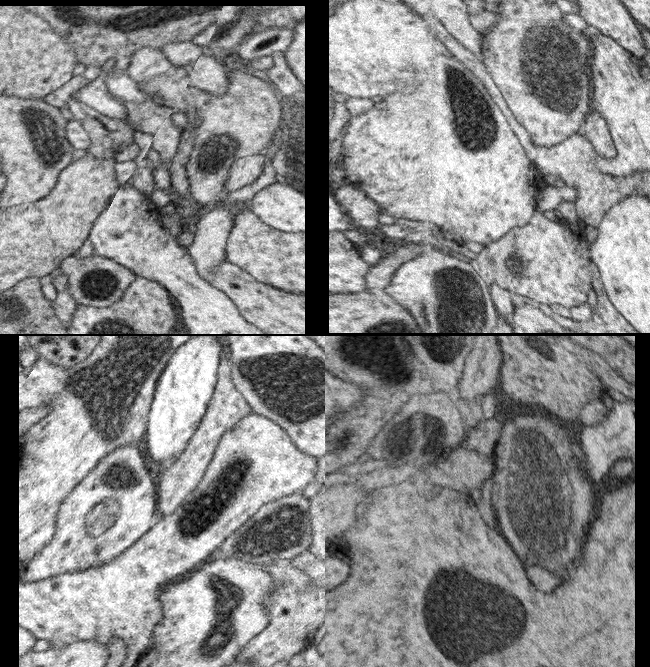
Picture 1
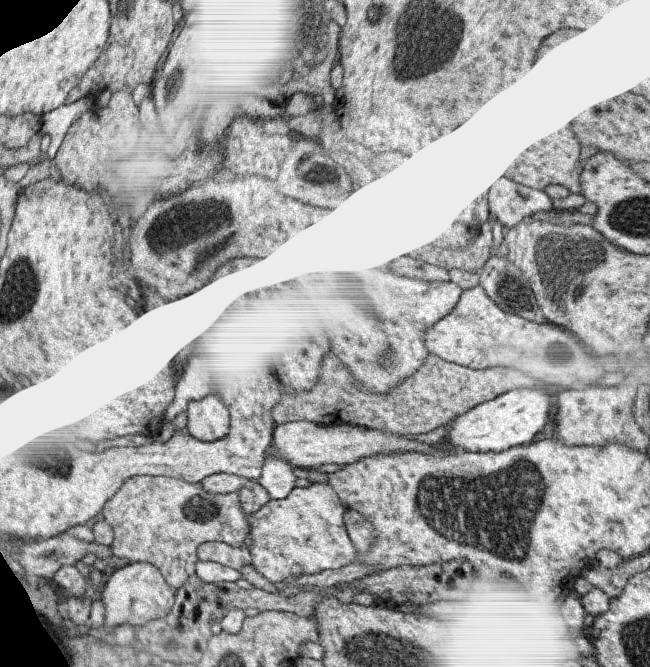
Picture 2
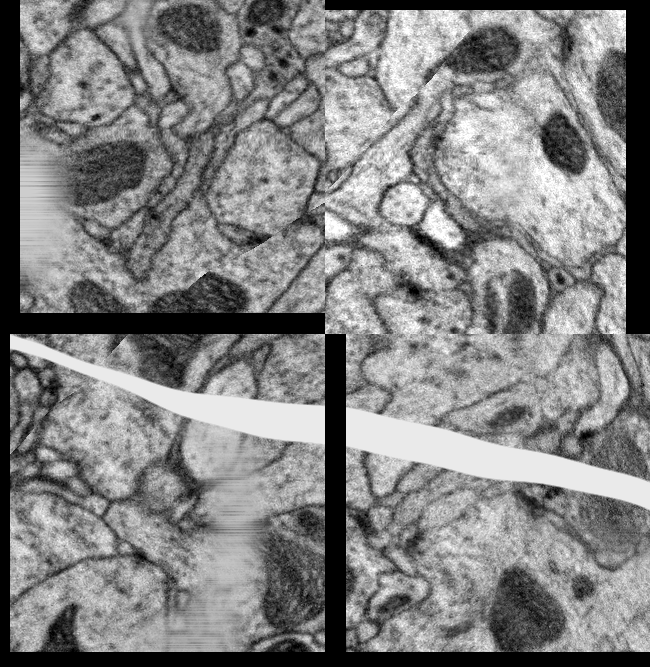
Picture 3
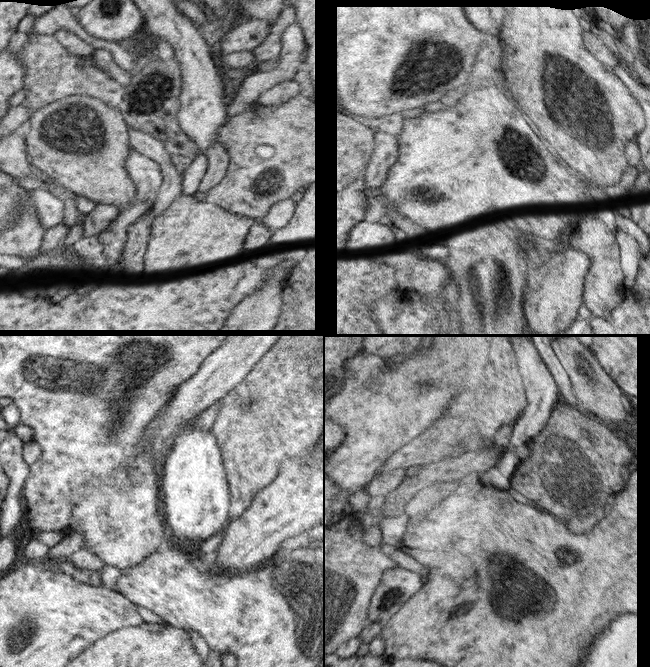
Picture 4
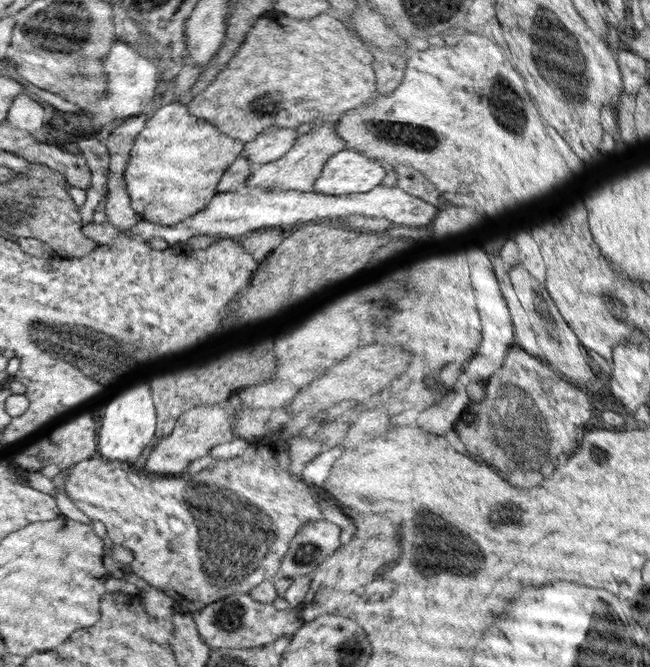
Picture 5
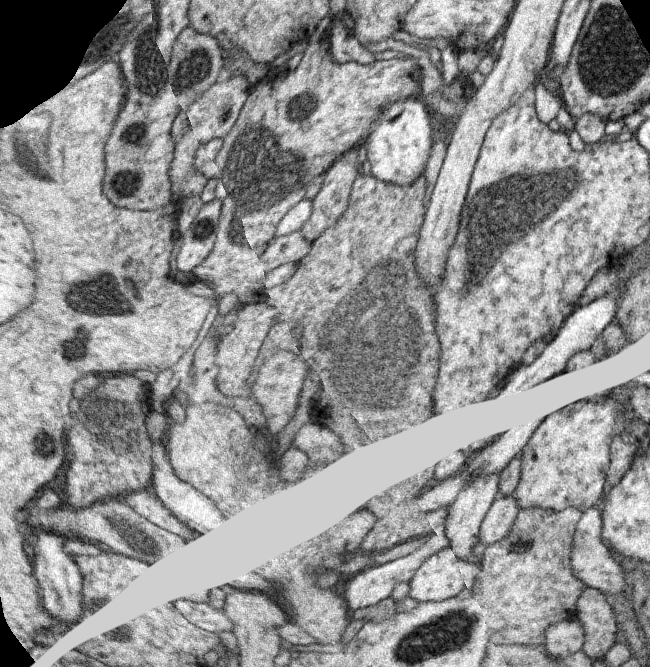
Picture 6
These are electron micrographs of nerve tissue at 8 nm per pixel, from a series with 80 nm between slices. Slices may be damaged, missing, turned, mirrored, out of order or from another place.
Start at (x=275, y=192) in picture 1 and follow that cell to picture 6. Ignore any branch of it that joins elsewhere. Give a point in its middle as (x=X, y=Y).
(x=441, y=575)

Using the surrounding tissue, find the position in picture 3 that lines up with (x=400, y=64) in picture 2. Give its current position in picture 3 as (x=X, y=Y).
(x=527, y=581)

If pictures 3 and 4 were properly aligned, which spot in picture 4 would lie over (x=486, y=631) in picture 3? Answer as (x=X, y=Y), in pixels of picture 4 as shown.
(x=488, y=611)

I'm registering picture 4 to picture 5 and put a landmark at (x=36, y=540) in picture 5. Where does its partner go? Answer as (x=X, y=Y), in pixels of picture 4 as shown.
(x=126, y=648)

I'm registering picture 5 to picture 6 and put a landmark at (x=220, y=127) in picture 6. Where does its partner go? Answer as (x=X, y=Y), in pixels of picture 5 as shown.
(x=241, y=601)

